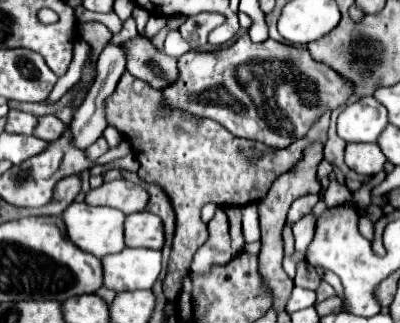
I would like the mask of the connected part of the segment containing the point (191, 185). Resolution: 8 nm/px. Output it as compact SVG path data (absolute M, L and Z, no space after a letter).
M129 72L121 76L115 92L107 98L105 104L107 122L115 126L121 134L125 134L135 158L141 162L141 168L137 172L139 178L143 182L161 186L175 210L175 236L167 276L163 280L163 294L171 302L181 292L181 280L189 272L195 250L208 238L207 224L201 220L201 208L207 202L245 206L251 200L265 198L275 178L291 170L291 166L303 156L303 150L309 142L327 140L331 116L331 112L325 112L315 122L309 136L293 142L283 150L277 150L261 142L237 138L215 120L197 118L193 114L185 114L183 110L173 110L173 114L163 116L161 92L151 88L143 80L133 78Z

